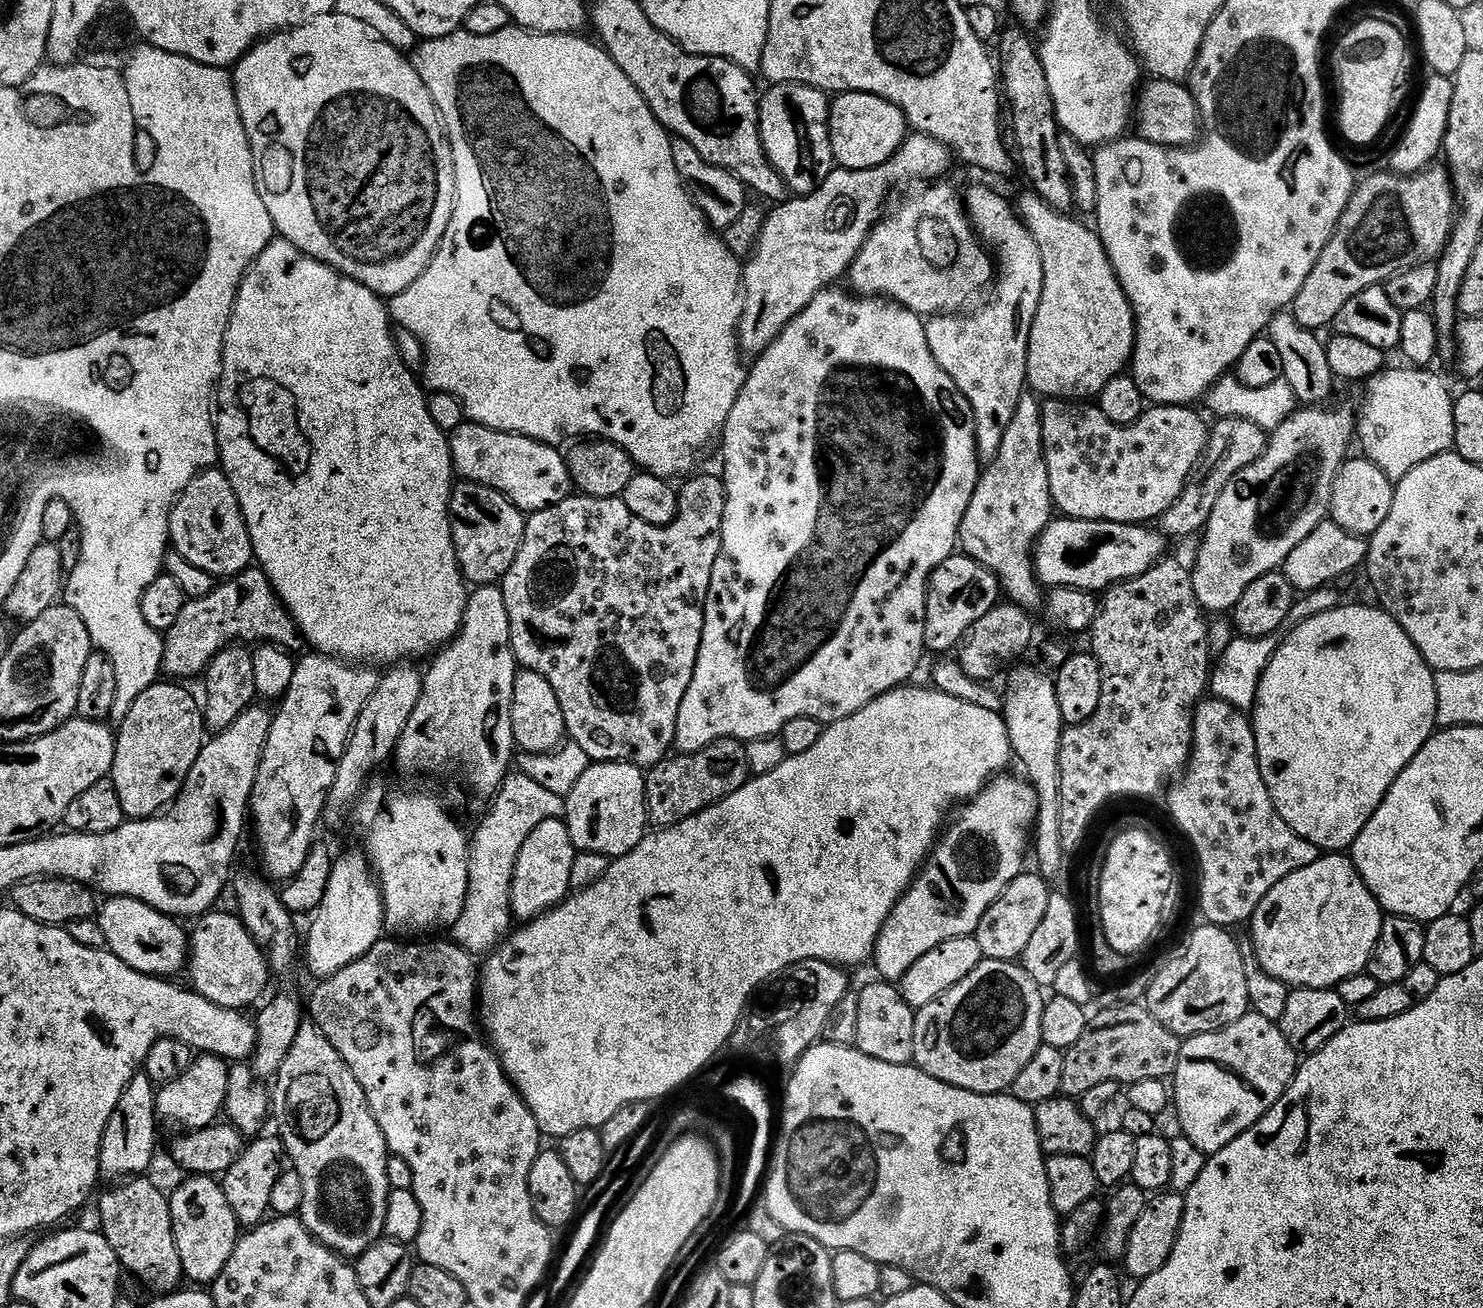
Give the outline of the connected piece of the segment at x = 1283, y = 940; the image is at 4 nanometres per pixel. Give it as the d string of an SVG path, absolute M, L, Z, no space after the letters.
M1321 858L1315 860L1310 866L1294 870L1286 878L1282 878L1269 892L1264 895L1264 900L1256 907L1254 925L1256 924L1256 948L1261 968L1269 972L1275 980L1282 980L1289 986L1299 986L1301 988L1330 988L1335 989L1344 980L1349 980L1352 976L1361 975L1371 963L1372 957L1376 955L1376 949L1383 939L1383 931L1386 927L1386 916L1383 908L1377 902L1376 895L1371 888L1367 888L1360 874L1356 871L1355 864L1345 862L1340 858Z

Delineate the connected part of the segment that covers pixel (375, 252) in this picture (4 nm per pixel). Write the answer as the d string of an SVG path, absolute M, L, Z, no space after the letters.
M333 10L321 16L313 16L304 23L308 24L302 25L301 28L289 27L287 30L277 31L272 34L277 36L272 36L269 40L261 39L255 47L240 57L234 68L236 107L240 109L240 121L244 124L244 133L248 135L248 145L252 147L258 183L266 193L268 212L272 215L275 231L279 235L281 232L284 235L281 237L287 243L300 249L305 256L331 264L337 272L359 280L381 298L396 296L407 288L409 291L420 279L420 275L432 261L436 247L440 245L448 219L452 217L456 186L450 145L440 114L436 111L434 98L430 90L426 90L415 63L409 57L407 60L404 57L407 55L401 49L381 40L376 31L366 26L366 22L342 11Z

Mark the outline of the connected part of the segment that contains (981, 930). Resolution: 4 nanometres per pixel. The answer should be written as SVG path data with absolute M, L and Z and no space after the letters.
M1021 872L1018 878L1014 878L1014 882L1008 884L1008 889L991 904L986 914L982 914L974 935L978 946L982 946L985 958L1005 962L1019 961L1026 946L1030 946L1030 938L1034 938L1034 930L1042 926L1042 918L1046 918L1046 910L1054 892L1053 889L1048 889L1049 881L1043 875L1033 872Z

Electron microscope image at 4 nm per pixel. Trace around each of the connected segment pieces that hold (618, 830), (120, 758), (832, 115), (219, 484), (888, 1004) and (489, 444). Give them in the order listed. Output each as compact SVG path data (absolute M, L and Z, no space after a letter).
M627 762L593 763L566 797L566 823L577 853L596 848L592 854L596 858L606 858L609 852L627 856L624 848L631 852L639 848L650 828L645 773Z
M154 682L130 706L130 714L115 729L116 749L110 773L110 783L118 794L118 802L122 802L122 810L128 820L150 820L163 813L164 808L173 803L180 795L184 781L194 762L200 757L206 743L206 725L201 701L195 700L184 688L176 684Z
M842 92L831 101L828 110L828 133L832 159L850 171L879 168L900 151L910 129L904 113L889 100L869 92Z
M219 469L203 471L181 493L178 507L168 516L168 535L175 555L217 578L231 578L253 563L252 539L240 513L240 503L227 476Z
M892 982L868 984L860 992L860 1001L854 1004L856 1014L856 1043L862 1054L878 1058L878 1062L912 1064L917 1059L916 1016L917 1013L900 996L900 989Z
M471 422L461 424L451 433L450 447L457 477L498 490L525 514L558 506L558 502L569 500L574 494L568 462L559 447L520 436L517 432L499 432Z

